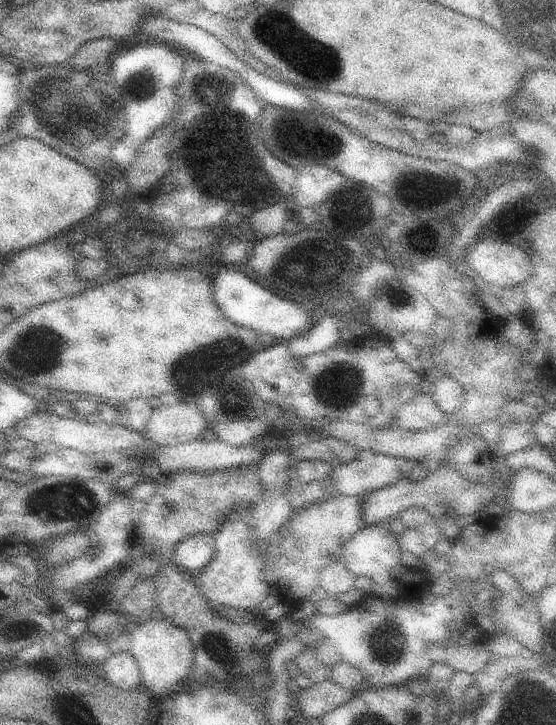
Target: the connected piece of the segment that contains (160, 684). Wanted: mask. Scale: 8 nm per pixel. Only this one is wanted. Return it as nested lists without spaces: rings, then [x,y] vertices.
[[[159,614],[137,622],[131,634],[130,652],[138,662],[142,685],[154,694],[157,701],[184,688],[195,666],[194,646],[189,633]]]

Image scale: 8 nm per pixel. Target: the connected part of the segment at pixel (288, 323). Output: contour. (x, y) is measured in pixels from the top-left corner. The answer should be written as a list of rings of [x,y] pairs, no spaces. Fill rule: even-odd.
[[[222,268],[219,274],[210,278],[214,282],[214,302],[232,324],[254,330],[260,336],[274,334],[276,338],[284,338],[284,340],[292,340],[312,328],[310,312],[304,310],[304,306],[300,306],[294,300],[276,296],[268,288],[260,286],[244,269]]]

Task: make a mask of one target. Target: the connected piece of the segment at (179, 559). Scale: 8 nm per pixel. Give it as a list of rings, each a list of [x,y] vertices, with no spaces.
[[[203,533],[184,540],[175,549],[173,558],[175,564],[182,570],[188,570],[197,575],[197,572],[199,574],[204,571],[215,555],[215,536]]]

